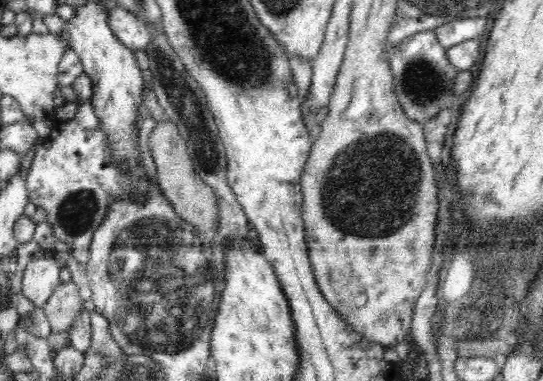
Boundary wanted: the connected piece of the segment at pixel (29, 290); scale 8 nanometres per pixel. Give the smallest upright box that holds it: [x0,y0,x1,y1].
[21,249,62,307]

